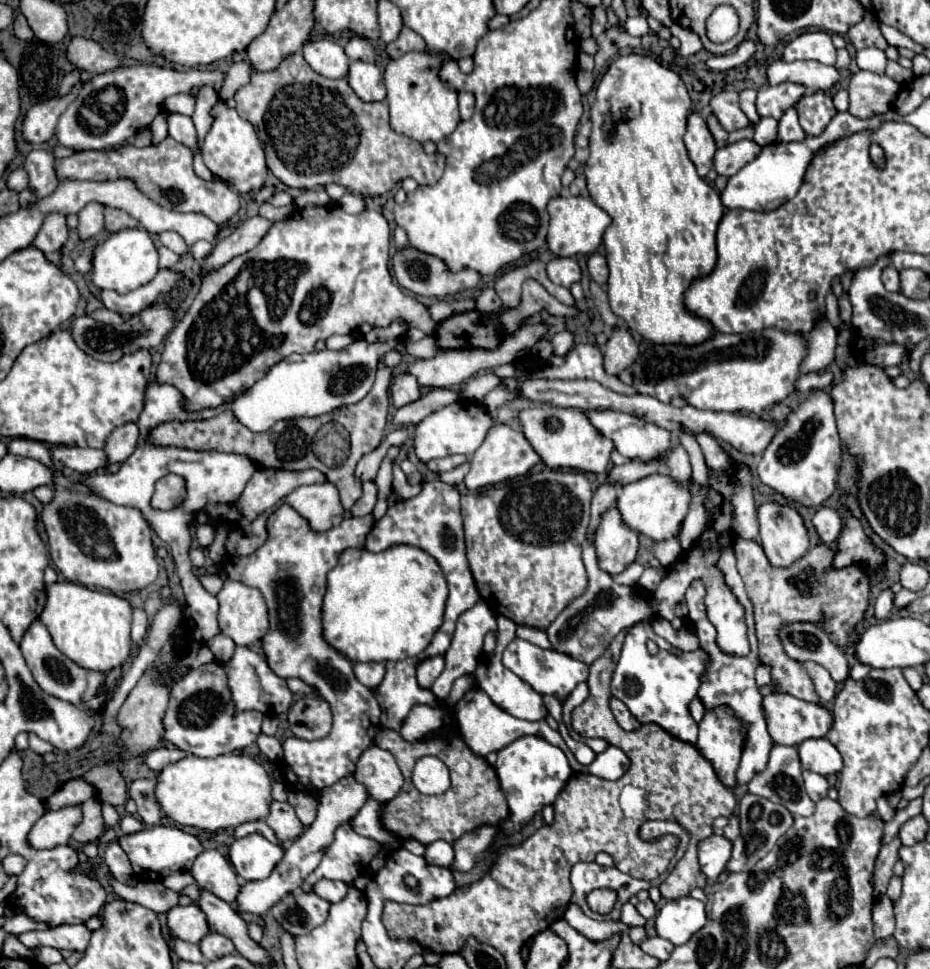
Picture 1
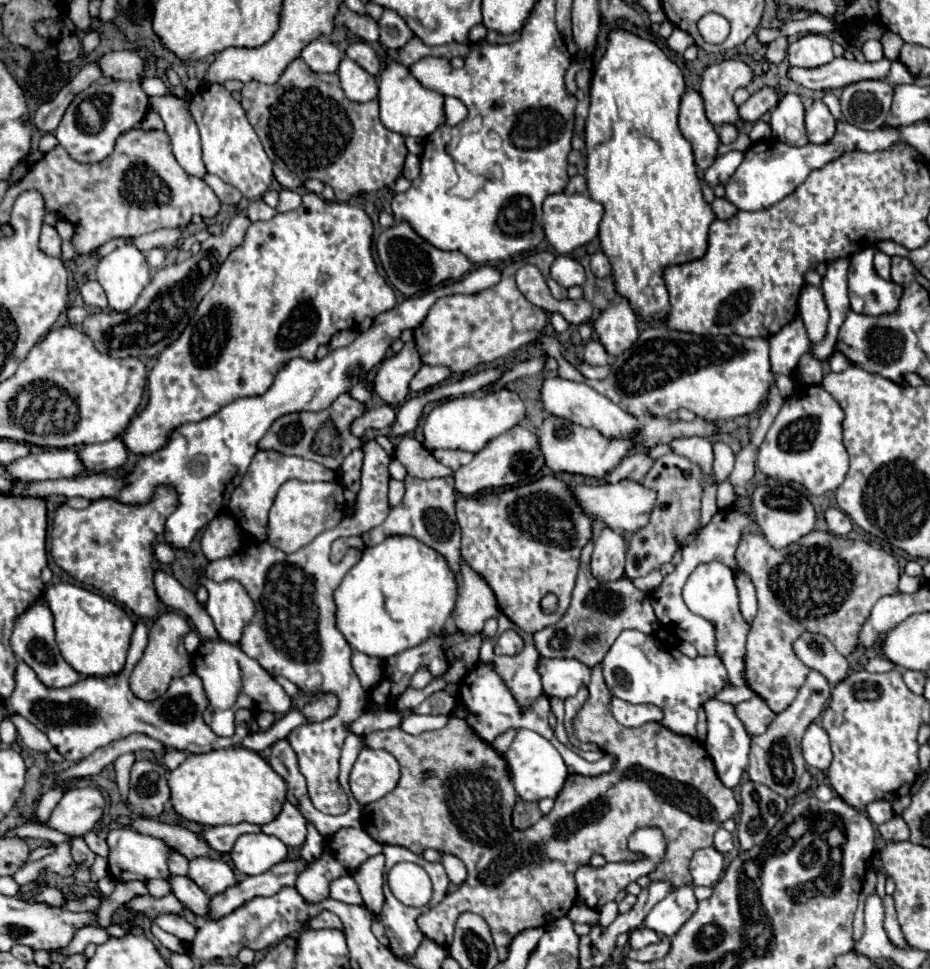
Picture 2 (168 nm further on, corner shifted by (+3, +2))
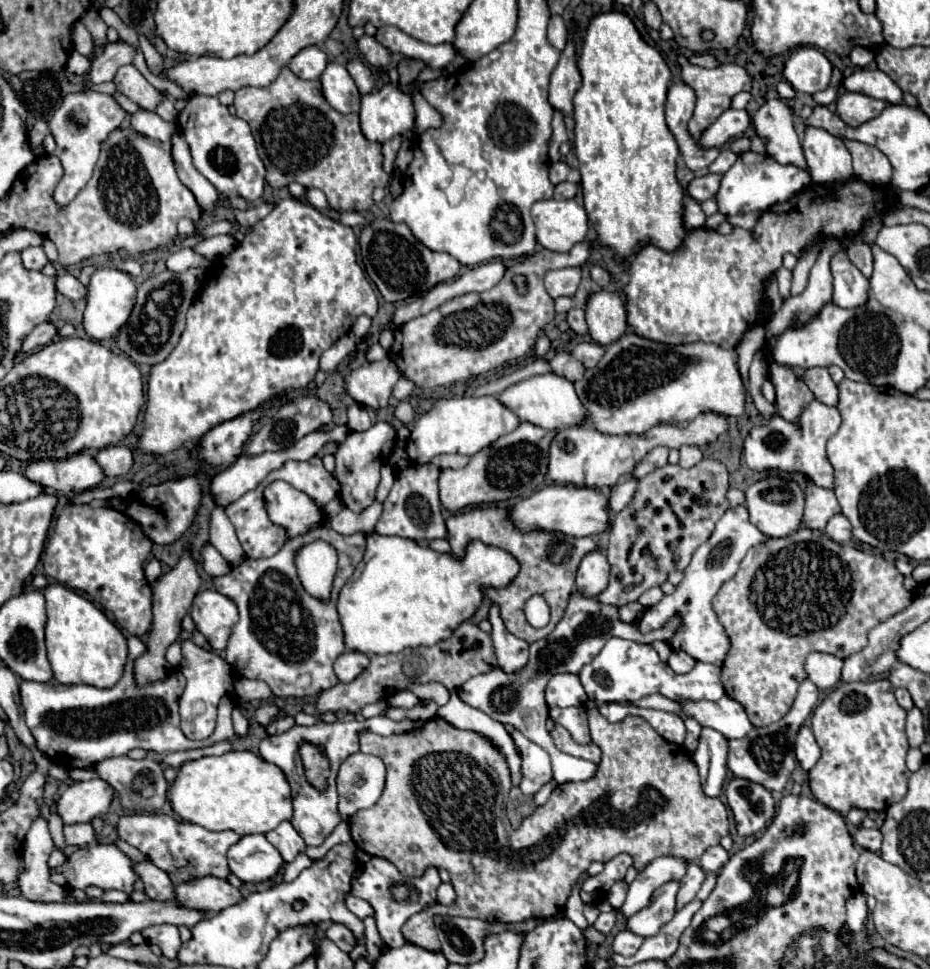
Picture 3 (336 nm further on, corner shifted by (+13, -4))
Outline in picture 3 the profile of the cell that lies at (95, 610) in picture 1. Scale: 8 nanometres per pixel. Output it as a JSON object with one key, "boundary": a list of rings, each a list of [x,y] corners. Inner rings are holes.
{"boundary":[[[49,584],[43,590],[47,602],[47,658],[53,680],[59,684],[89,684],[111,688],[123,676],[127,662],[127,640],[121,630],[87,598],[63,584]]]}

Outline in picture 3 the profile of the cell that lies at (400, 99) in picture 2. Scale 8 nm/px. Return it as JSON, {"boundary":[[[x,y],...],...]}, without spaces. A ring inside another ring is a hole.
{"boundary":[[[383,86],[377,92],[371,92],[361,98],[361,132],[369,142],[385,142],[399,134],[409,134],[415,124],[415,108],[409,94],[405,94],[399,86]]]}

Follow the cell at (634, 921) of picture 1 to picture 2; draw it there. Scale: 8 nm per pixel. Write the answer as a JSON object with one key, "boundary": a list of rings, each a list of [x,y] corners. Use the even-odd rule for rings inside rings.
{"boundary":[[[609,902],[609,904],[605,904],[605,908],[601,908],[601,912],[599,912],[599,916],[601,916],[601,926],[609,926],[617,916],[619,916],[619,910],[617,910],[617,902]]]}

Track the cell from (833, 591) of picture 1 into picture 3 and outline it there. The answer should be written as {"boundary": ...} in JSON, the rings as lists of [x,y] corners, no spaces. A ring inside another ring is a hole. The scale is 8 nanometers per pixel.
{"boundary":[[[801,528],[789,536],[771,538],[753,546],[741,560],[737,574],[723,582],[713,596],[713,610],[731,640],[731,650],[721,670],[721,682],[727,696],[745,708],[751,724],[757,728],[781,720],[789,712],[799,684],[807,678],[807,656],[823,650],[837,658],[847,658],[863,650],[871,628],[909,606],[913,594],[905,590],[903,580],[905,576],[899,574],[895,564],[881,556],[839,544],[821,530]]]}

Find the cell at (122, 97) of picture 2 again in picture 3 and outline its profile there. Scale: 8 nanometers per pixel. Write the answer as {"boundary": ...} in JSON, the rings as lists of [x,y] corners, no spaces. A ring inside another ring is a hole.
{"boundary":[[[85,90],[85,92],[75,92],[75,94],[67,94],[64,97],[61,105],[49,120],[51,134],[57,142],[57,148],[53,154],[61,160],[63,170],[65,170],[63,178],[59,180],[59,184],[53,192],[55,204],[59,208],[65,208],[79,194],[79,190],[87,184],[87,180],[93,174],[95,162],[99,158],[99,144],[115,128],[121,126],[123,118],[125,118],[125,110],[109,94]]]}

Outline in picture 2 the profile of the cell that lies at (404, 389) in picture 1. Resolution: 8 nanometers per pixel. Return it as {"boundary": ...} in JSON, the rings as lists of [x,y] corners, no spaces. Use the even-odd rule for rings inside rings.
{"boundary":[[[405,334],[405,348],[389,360],[381,362],[381,368],[375,376],[373,390],[391,406],[403,404],[409,394],[409,382],[413,374],[421,368],[421,358],[413,340],[413,334]]]}

